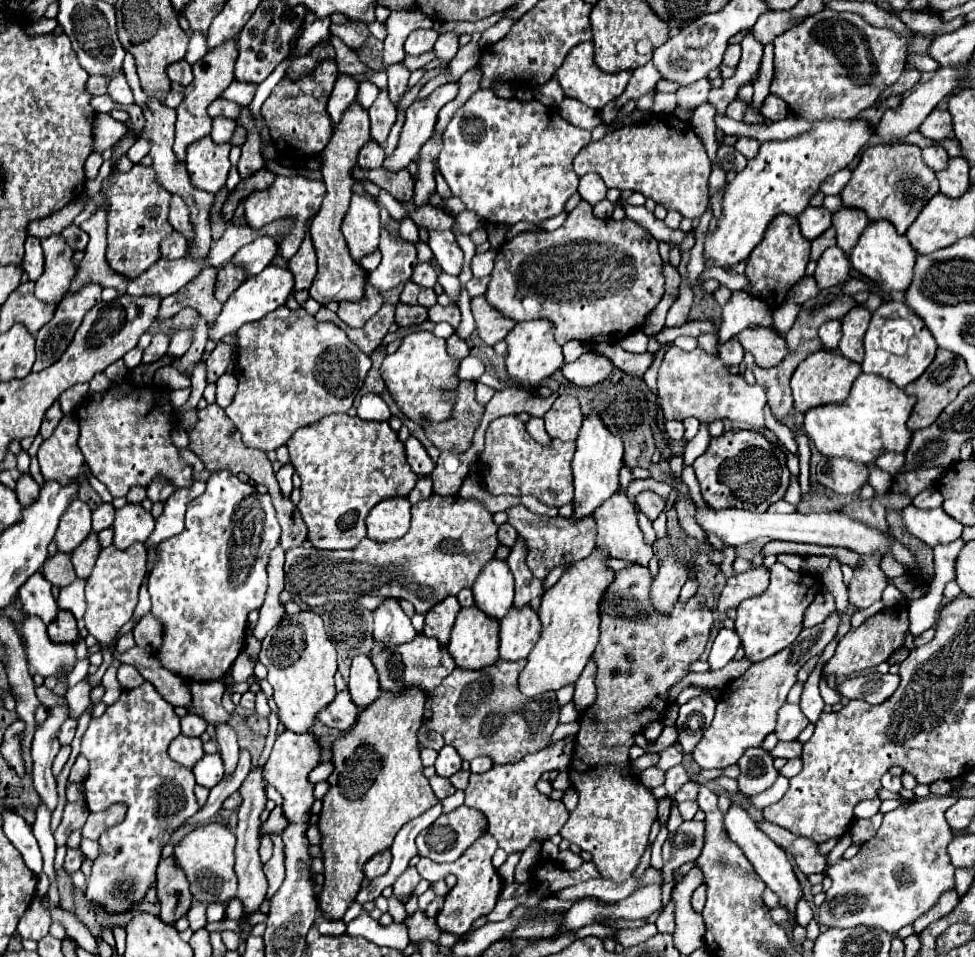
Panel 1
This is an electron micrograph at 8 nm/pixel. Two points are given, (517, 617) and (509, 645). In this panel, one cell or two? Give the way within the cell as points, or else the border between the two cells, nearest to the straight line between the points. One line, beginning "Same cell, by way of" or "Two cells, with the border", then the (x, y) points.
Same cell, by way of (508, 631)

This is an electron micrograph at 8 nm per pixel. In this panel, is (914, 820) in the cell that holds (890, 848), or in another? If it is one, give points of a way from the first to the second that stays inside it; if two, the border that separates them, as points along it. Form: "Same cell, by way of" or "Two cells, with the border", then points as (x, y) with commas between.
Same cell, by way of (899, 837)

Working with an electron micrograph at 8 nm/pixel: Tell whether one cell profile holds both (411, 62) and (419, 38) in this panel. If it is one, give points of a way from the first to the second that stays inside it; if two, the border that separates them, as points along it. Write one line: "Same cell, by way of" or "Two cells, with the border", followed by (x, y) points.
Two cells, with the border (407, 55), (418, 57), (422, 54), (425, 54), (426, 52), (429, 52), (430, 50), (433, 50)

